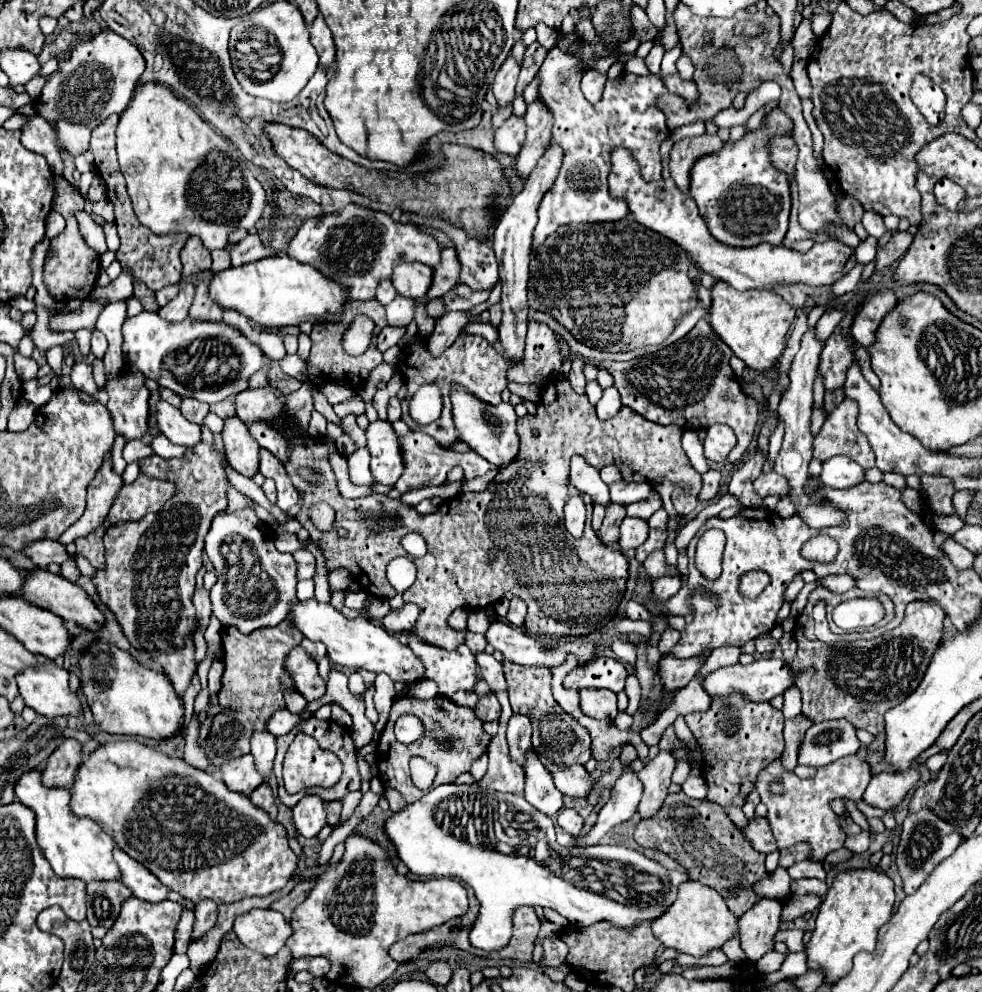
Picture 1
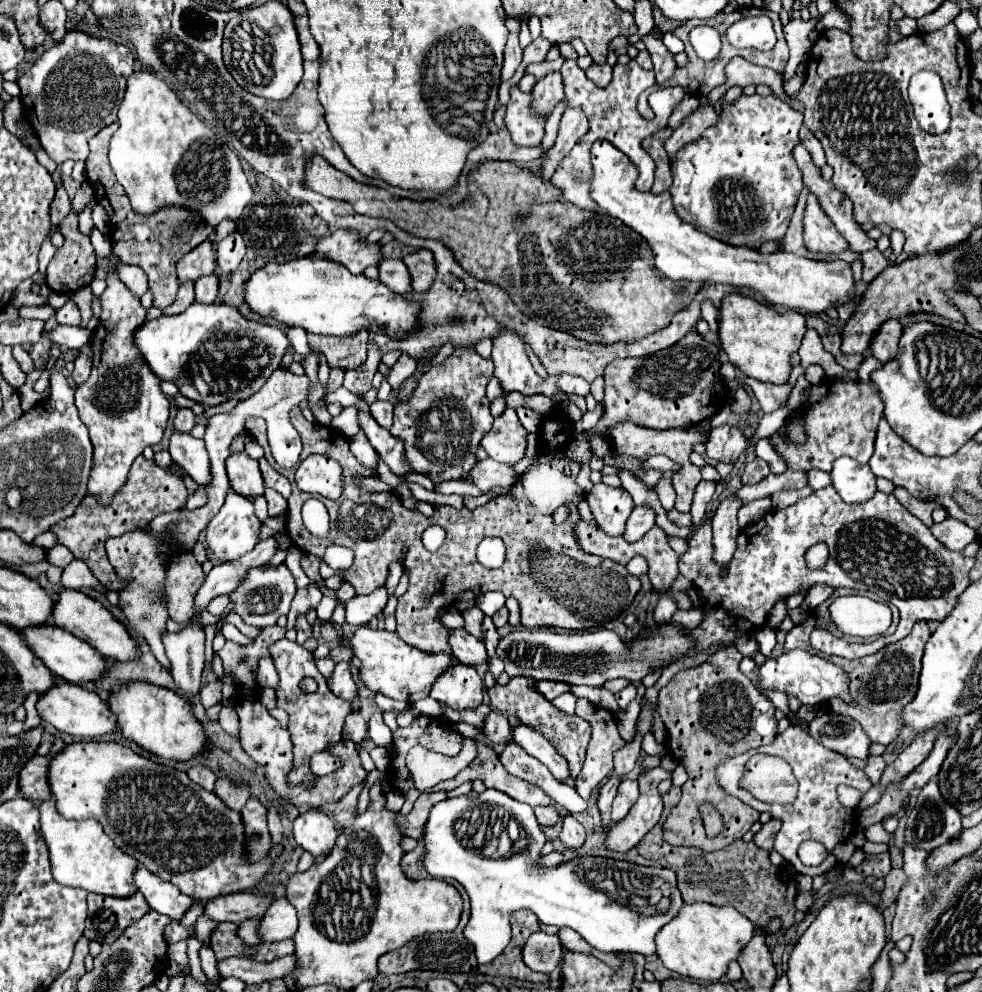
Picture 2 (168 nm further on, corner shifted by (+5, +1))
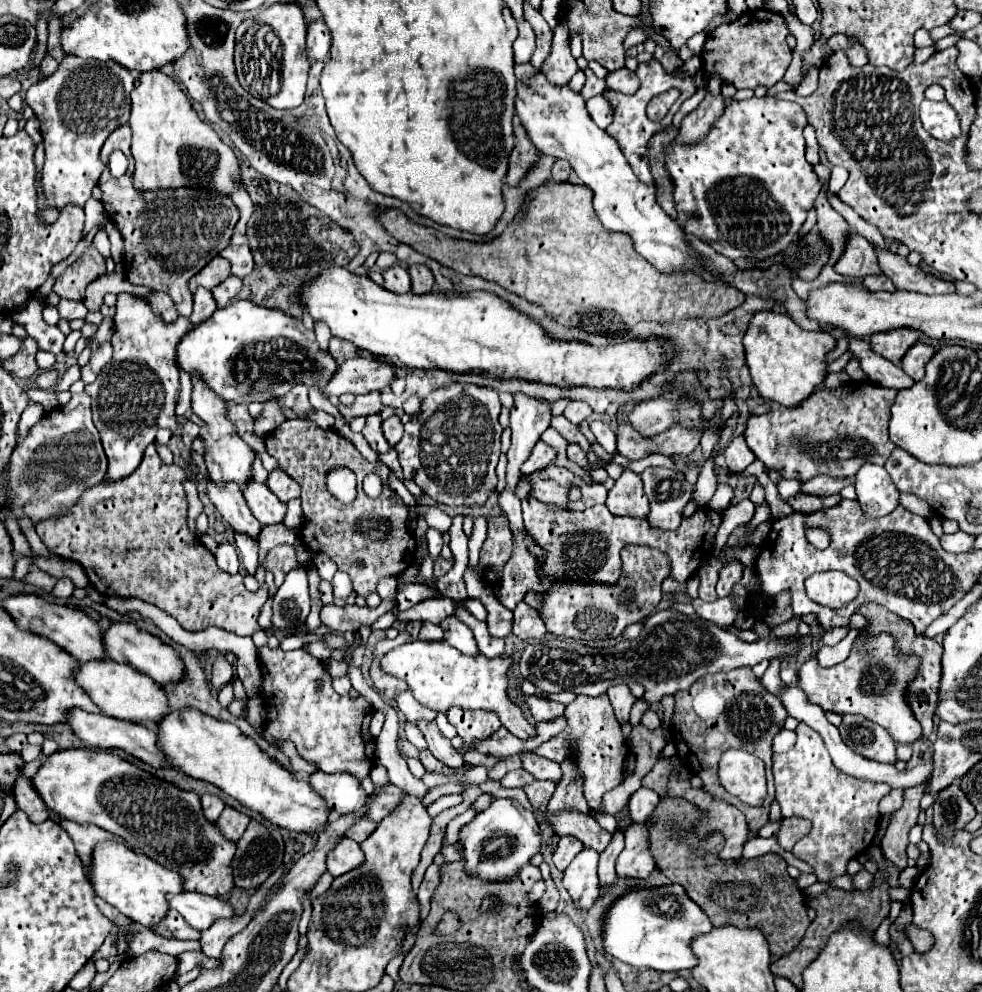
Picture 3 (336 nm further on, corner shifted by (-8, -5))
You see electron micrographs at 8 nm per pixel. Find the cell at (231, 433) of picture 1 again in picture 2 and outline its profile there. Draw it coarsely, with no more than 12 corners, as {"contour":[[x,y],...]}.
{"contour":[[245,452],[227,458],[227,476],[237,494],[263,496],[259,466]]}

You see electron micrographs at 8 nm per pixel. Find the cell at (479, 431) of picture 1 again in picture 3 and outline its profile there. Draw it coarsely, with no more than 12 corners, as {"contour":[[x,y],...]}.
{"contour":[[536,442],[522,474],[546,468],[556,458],[556,450]]}

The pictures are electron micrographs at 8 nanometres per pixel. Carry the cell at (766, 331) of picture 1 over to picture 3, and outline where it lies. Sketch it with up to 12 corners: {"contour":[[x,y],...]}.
{"contour":[[776,310],[752,314],[746,364],[758,394],[798,406],[836,340]]}

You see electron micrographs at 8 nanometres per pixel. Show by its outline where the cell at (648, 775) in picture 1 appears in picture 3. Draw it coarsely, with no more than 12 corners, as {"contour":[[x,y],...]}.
{"contour":[[650,822],[630,824],[616,860],[620,876],[646,878],[654,870]]}

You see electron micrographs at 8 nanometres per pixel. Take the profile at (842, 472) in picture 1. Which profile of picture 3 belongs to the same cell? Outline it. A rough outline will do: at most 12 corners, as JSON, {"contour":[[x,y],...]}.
{"contour":[[864,464],[854,478],[868,518],[890,514],[898,490],[884,466]]}

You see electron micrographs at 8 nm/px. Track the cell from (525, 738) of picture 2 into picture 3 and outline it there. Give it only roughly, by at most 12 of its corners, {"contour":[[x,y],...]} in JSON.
{"contour":[[414,640],[380,660],[416,702],[494,710],[520,740],[536,736],[506,696],[512,660]]}

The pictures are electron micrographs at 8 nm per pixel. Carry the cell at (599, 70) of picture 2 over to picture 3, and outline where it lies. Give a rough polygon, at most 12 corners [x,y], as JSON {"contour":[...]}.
{"contour":[[628,68],[608,72],[610,90],[634,94],[640,80]]}

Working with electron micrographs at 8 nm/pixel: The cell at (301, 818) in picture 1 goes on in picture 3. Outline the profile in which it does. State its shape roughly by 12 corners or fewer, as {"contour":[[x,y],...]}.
{"contour":[[340,838],[328,852],[336,878],[356,868],[364,854],[352,838]]}

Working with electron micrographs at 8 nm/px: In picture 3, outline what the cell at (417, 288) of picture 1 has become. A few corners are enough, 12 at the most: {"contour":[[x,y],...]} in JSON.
{"contour":[[390,266],[382,272],[384,288],[410,292],[412,282],[404,266]]}

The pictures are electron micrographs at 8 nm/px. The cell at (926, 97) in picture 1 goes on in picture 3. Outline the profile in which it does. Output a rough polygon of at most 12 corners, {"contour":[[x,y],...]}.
{"contour":[[924,98],[920,120],[936,140],[960,136],[960,118],[946,100]]}

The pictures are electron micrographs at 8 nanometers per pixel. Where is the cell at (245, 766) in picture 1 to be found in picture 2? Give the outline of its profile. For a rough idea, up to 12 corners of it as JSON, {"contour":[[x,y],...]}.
{"contour":[[219,778],[213,792],[227,808],[241,812],[249,788]]}

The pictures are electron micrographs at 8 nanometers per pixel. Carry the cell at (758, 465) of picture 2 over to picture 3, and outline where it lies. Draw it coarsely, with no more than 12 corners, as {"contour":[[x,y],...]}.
{"contour":[[750,499],[724,511],[711,550],[719,555],[732,531],[750,522],[755,505]]}

